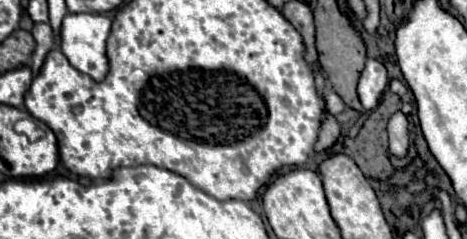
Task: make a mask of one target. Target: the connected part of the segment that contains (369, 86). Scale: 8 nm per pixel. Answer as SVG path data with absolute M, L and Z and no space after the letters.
M368 59L366 61L366 67L360 75L360 83L358 83L358 97L364 105L364 109L374 109L384 93L388 85L388 73L386 73L386 67L376 61L376 59Z

